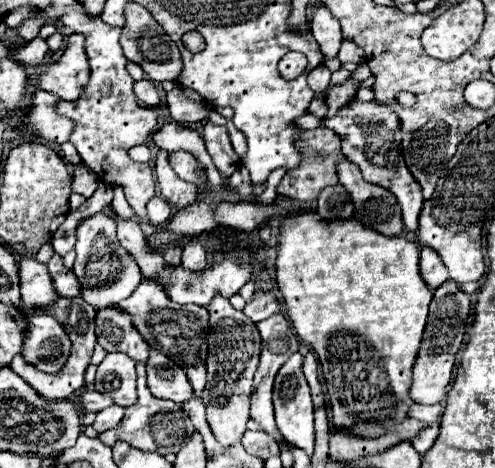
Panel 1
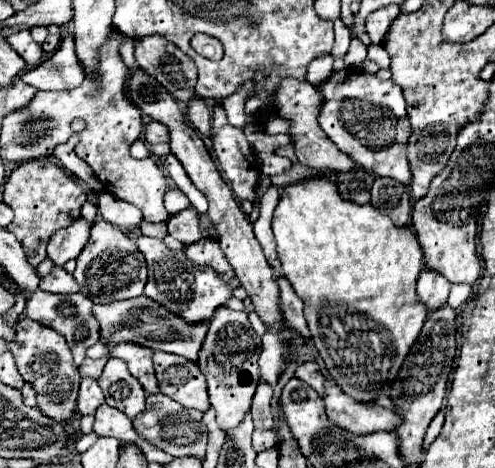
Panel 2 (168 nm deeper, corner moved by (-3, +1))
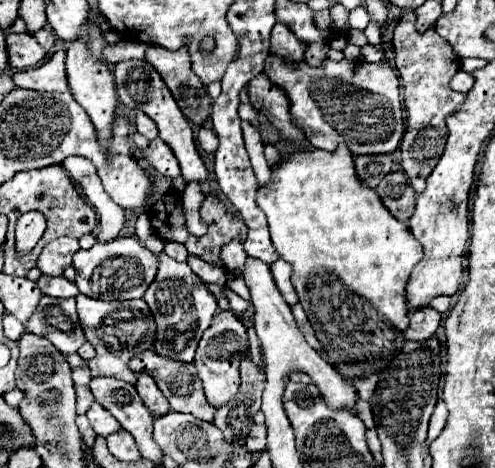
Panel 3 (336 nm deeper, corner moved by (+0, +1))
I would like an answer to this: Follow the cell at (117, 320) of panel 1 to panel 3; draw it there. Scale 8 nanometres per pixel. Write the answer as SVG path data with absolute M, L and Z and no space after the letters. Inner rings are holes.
M136 375L136 377L138 377L136 389L138 389L138 393L140 393L144 405L150 409L150 413L152 413L154 417L166 415L166 413L170 411L168 399L160 393L160 389L158 389L156 383L154 383L154 379L152 379L150 375Z

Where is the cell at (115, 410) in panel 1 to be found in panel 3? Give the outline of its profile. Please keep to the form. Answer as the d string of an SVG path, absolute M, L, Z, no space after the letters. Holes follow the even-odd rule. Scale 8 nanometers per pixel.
M92 403L86 417L88 417L92 429L102 437L106 437L106 435L110 435L114 431L120 431L120 423L100 403Z

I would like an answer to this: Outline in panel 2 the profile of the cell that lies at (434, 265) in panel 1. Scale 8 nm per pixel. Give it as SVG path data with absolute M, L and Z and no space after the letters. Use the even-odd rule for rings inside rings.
M429 267L421 269L417 279L417 295L423 299L423 303L427 303L429 309L441 307L449 297L449 289L451 283L443 275L439 275L437 271L429 271Z

